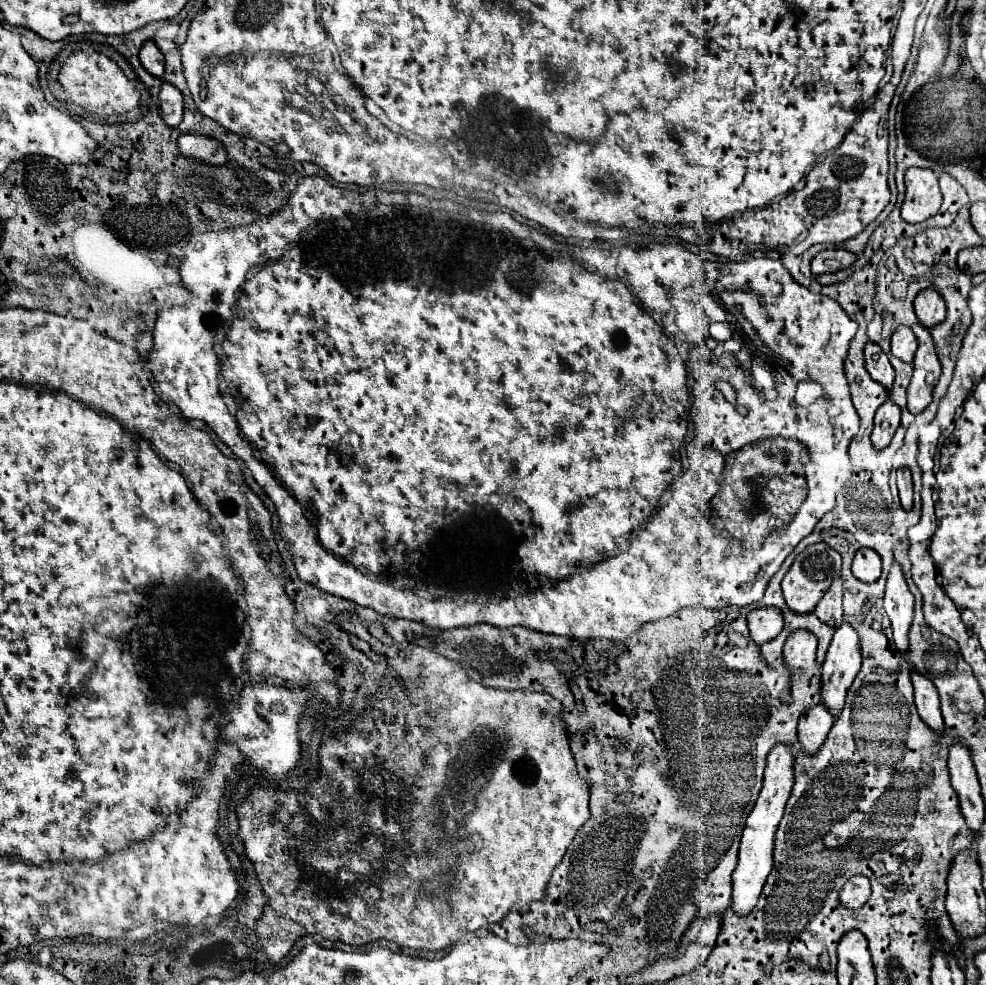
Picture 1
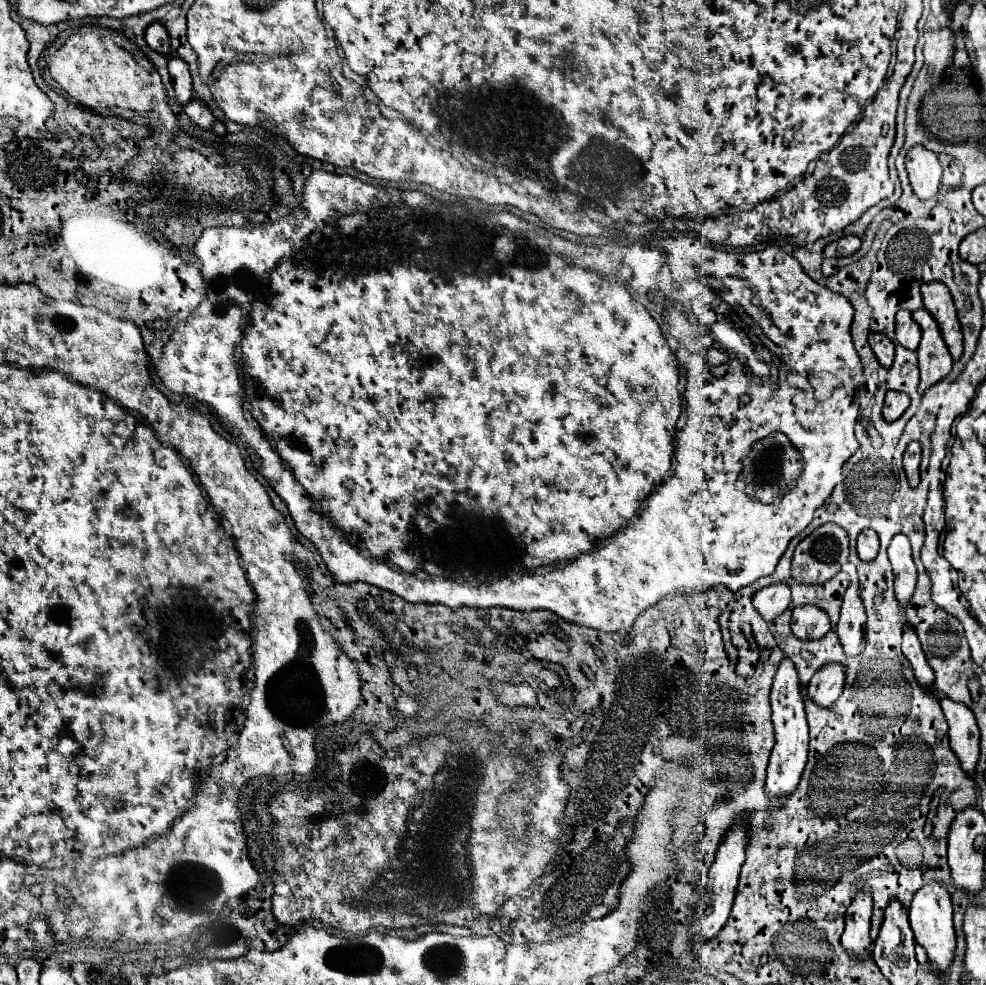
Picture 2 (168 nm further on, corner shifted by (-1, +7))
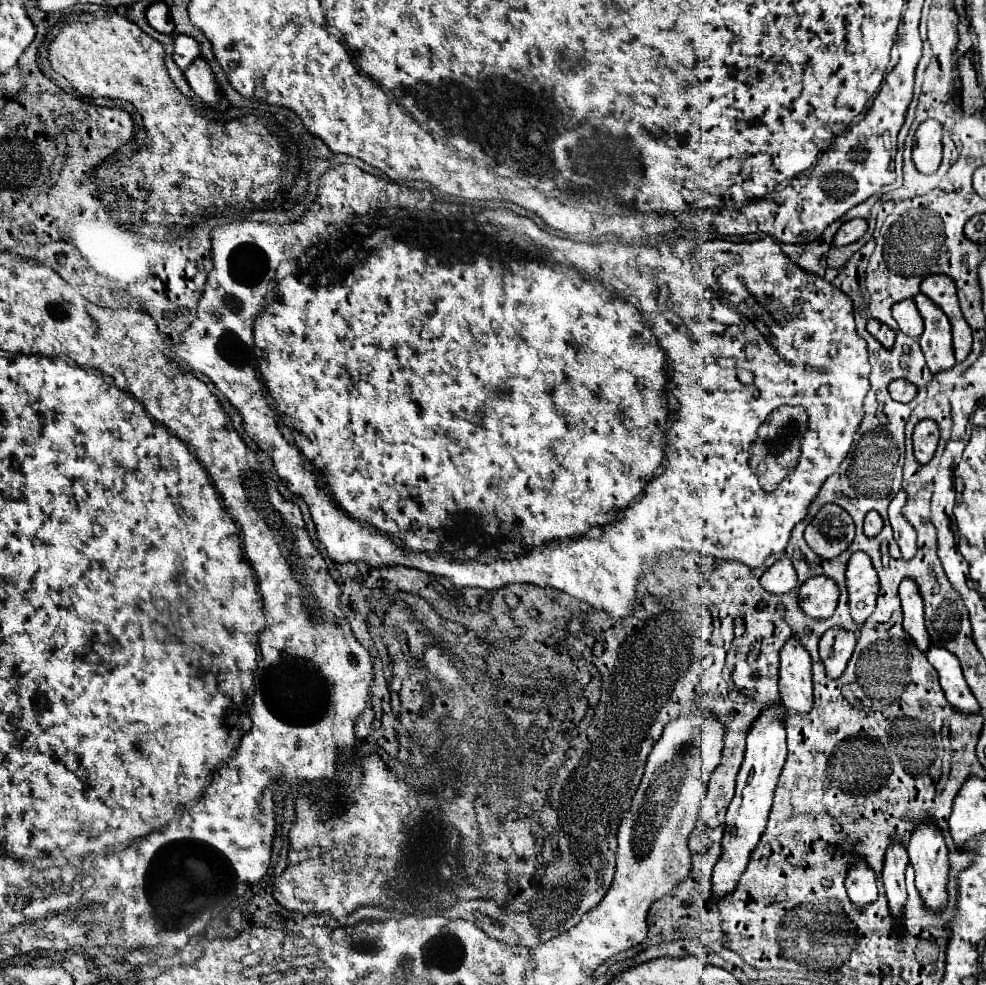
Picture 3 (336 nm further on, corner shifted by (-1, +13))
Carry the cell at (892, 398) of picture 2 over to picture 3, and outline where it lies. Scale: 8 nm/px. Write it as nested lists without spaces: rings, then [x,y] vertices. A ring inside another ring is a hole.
[[[899,378],[899,380],[891,382],[889,392],[891,392],[891,398],[897,402],[911,402],[917,396],[917,386]]]

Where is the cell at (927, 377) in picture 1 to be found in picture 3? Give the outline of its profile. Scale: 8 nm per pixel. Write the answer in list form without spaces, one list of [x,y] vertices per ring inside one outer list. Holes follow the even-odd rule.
[[[919,292],[913,300],[925,322],[925,330],[919,338],[919,344],[925,354],[927,366],[931,368],[933,374],[941,370],[949,370],[955,364],[949,318],[943,314],[943,310],[939,310],[939,306],[929,302],[925,294]]]

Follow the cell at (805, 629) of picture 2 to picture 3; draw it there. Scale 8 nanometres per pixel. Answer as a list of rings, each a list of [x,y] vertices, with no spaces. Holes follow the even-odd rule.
[[[815,576],[809,578],[799,590],[799,606],[811,618],[831,618],[837,600],[839,600],[839,586],[833,578]]]

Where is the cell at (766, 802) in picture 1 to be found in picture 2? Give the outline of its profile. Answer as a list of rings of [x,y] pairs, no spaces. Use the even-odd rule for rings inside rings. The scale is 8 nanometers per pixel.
[[[785,658],[773,678],[773,688],[771,688],[771,708],[773,708],[773,730],[775,730],[775,746],[771,750],[769,766],[767,766],[767,782],[765,782],[765,792],[769,800],[785,800],[795,792],[803,768],[807,764],[807,742],[809,742],[809,728],[805,720],[805,710],[803,710],[803,696],[801,696],[801,684],[797,678],[797,670],[789,658]]]

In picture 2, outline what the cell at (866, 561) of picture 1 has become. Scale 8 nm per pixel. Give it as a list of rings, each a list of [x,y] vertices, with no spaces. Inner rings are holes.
[[[863,530],[857,538],[857,554],[863,562],[871,562],[875,560],[879,552],[879,538],[873,530]]]

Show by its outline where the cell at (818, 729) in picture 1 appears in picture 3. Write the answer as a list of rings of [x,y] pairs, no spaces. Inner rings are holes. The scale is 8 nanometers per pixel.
[[[829,628],[819,642],[819,654],[821,660],[827,668],[827,676],[831,678],[839,678],[839,674],[843,674],[853,648],[855,648],[855,634],[845,630],[845,628]]]

